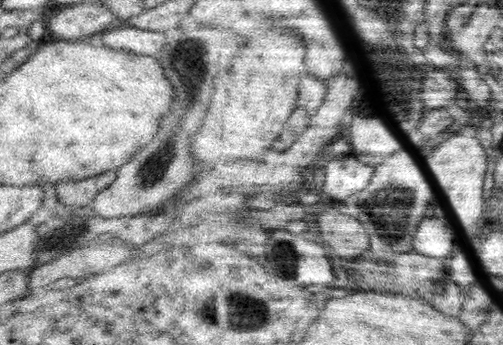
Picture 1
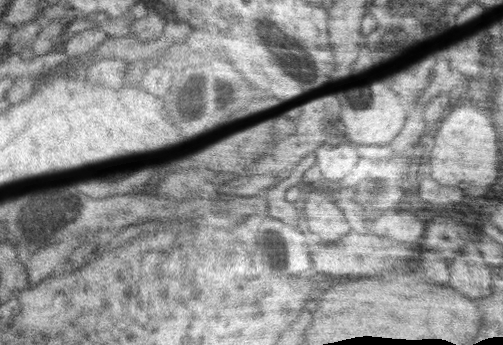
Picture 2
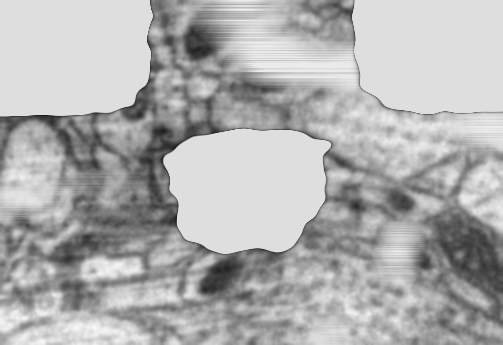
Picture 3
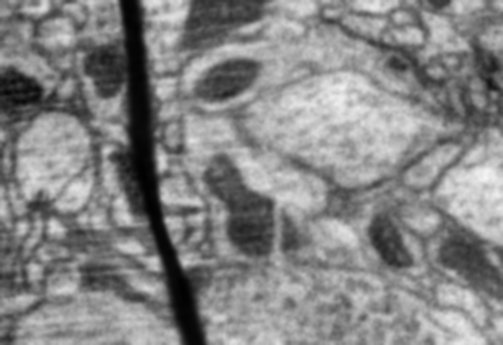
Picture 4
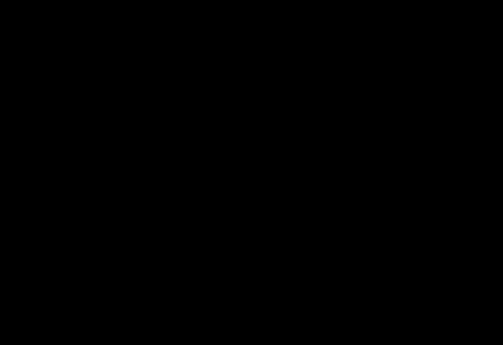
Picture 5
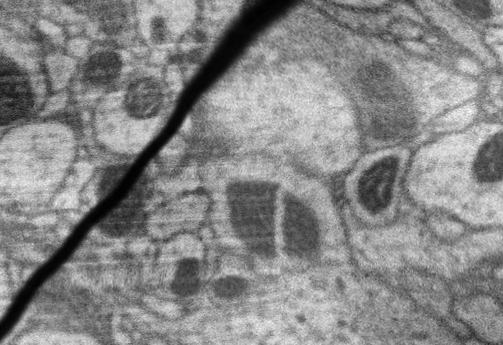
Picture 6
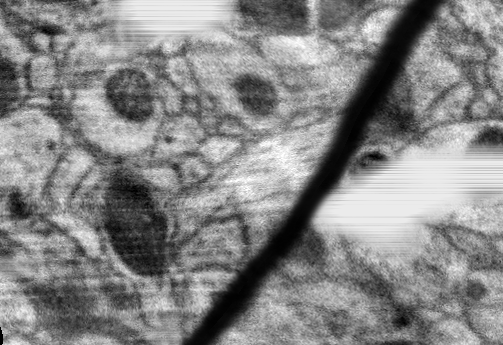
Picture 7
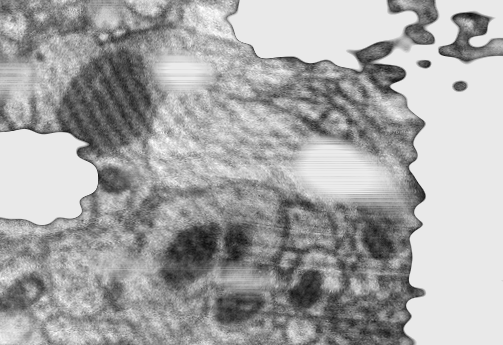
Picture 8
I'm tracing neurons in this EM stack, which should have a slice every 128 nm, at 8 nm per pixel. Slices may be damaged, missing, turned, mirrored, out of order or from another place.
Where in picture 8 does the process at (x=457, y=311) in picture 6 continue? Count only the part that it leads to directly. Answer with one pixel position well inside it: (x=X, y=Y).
(x=4, y=333)

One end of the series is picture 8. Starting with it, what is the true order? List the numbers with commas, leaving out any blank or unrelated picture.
8, 7, 6, 4, 3, 2, 1

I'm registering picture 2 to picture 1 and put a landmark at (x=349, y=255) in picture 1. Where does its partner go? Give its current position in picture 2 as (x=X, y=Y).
(x=331, y=241)

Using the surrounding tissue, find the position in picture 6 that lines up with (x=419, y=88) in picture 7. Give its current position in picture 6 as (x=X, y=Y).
(x=437, y=100)

